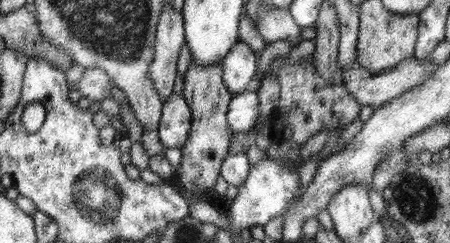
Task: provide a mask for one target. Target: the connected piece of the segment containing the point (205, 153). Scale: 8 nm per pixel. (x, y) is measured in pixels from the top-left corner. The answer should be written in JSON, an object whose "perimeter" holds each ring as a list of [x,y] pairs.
{"perimeter":[[[223,60],[216,65],[196,65],[196,61],[192,61],[184,76],[182,96],[193,113],[187,141],[181,148],[177,183],[192,195],[215,189],[223,162],[229,157],[229,139],[233,132],[229,124],[229,105],[234,94],[223,83],[221,62]]]}

